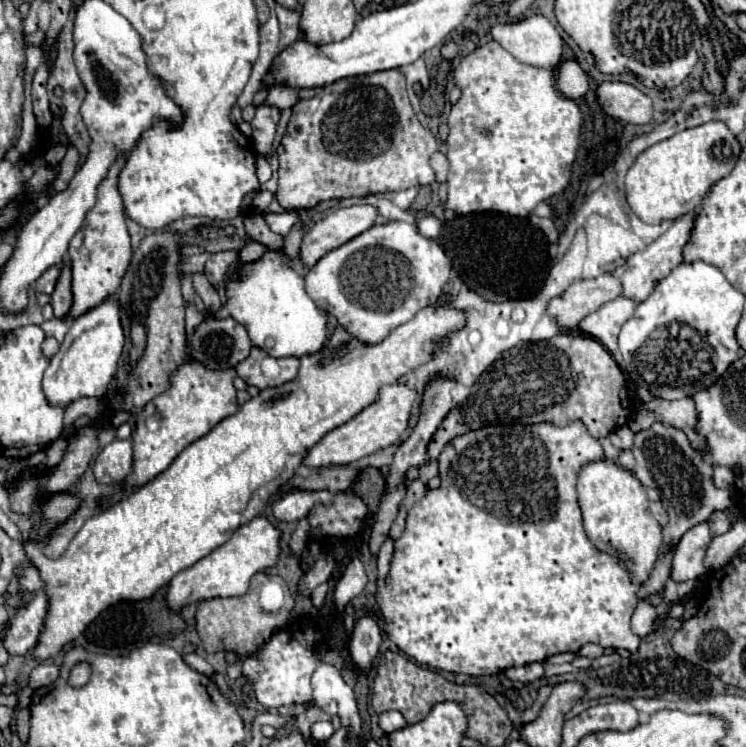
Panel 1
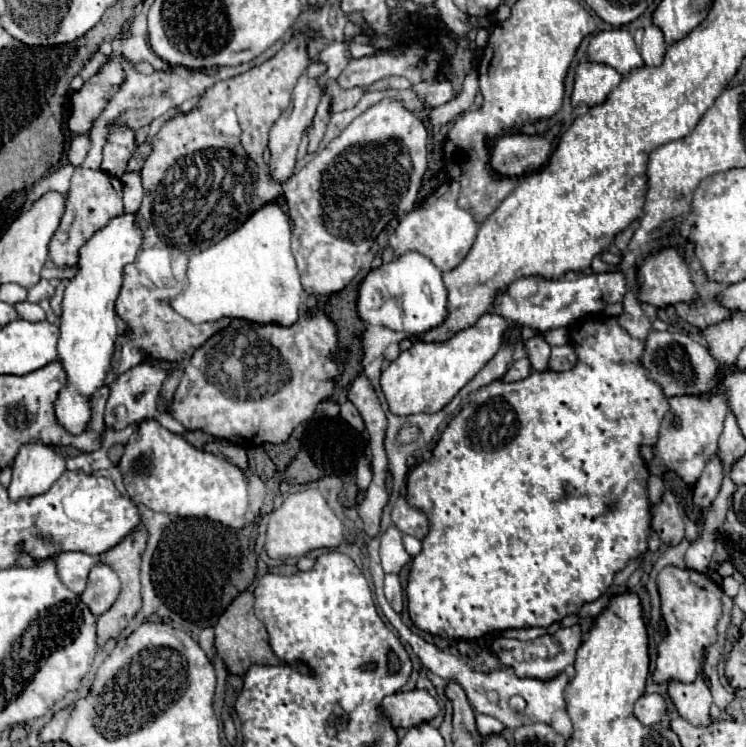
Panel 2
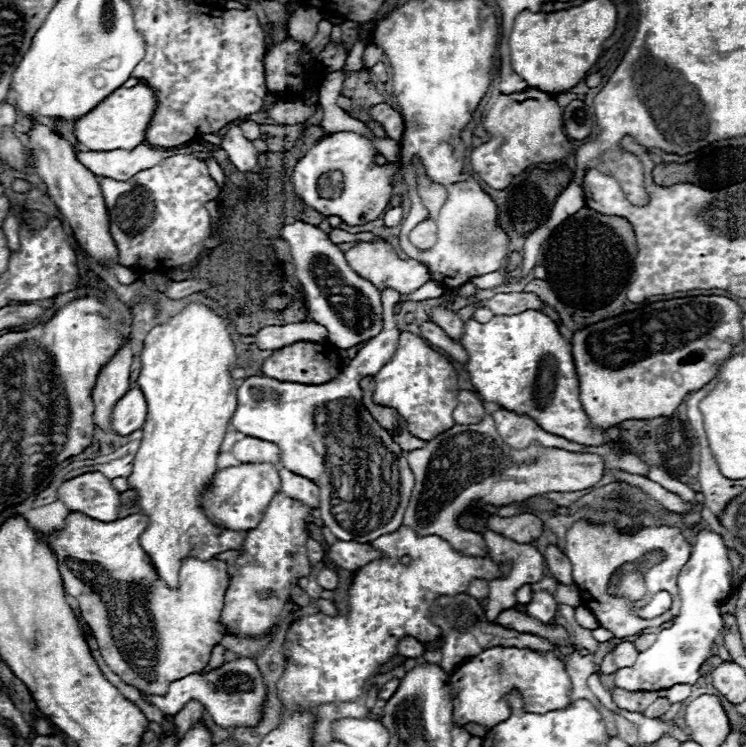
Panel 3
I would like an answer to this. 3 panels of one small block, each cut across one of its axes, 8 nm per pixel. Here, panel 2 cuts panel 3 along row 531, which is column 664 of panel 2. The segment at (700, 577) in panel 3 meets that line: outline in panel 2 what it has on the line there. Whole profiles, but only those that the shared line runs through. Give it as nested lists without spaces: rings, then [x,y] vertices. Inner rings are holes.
[[[644,694],[638,698],[638,702],[634,704],[634,716],[646,724],[646,726],[652,726],[652,724],[658,724],[660,722],[660,716],[666,712],[666,702],[662,696],[658,694]]]

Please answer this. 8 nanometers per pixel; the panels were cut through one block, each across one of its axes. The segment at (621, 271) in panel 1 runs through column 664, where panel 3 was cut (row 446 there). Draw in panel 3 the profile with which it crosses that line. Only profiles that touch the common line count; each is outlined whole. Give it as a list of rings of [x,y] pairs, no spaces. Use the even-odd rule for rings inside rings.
[[[244,436],[242,440],[238,440],[230,452],[240,462],[272,462],[272,464],[280,462],[280,450],[276,444],[252,436]]]

